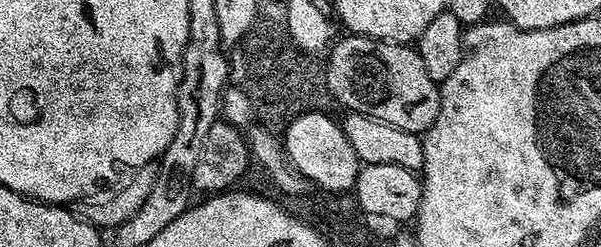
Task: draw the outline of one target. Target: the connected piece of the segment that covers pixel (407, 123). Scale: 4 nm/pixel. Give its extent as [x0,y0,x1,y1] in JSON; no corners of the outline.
[324,33,443,135]

